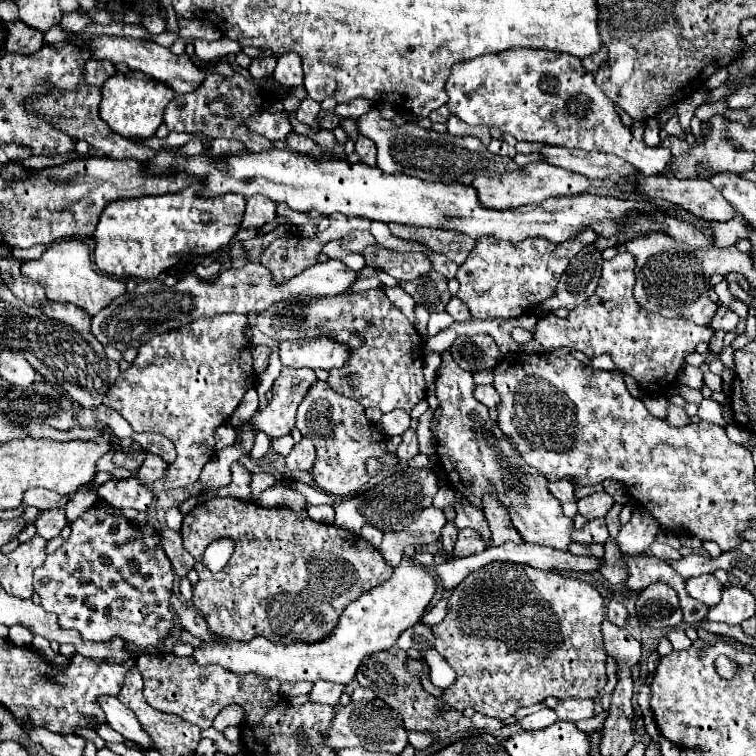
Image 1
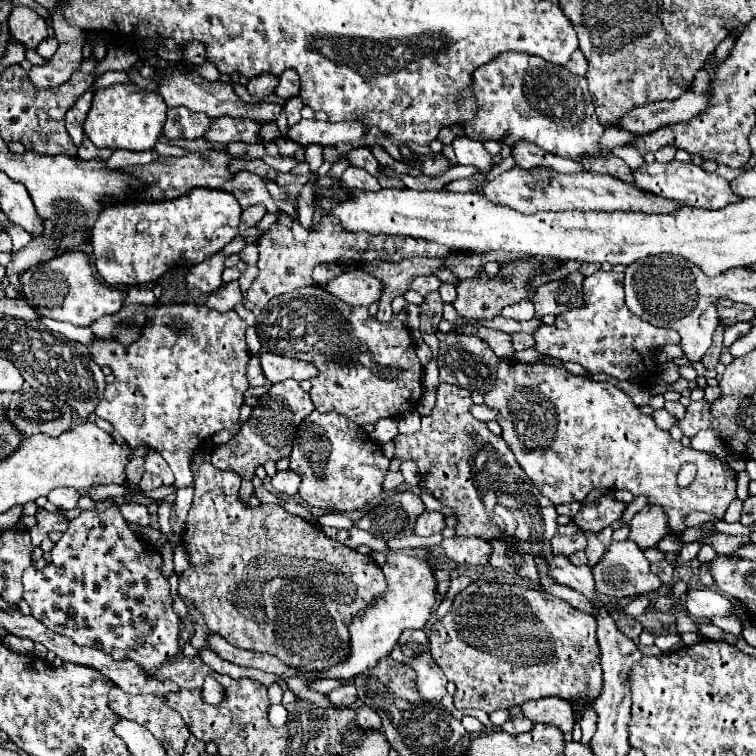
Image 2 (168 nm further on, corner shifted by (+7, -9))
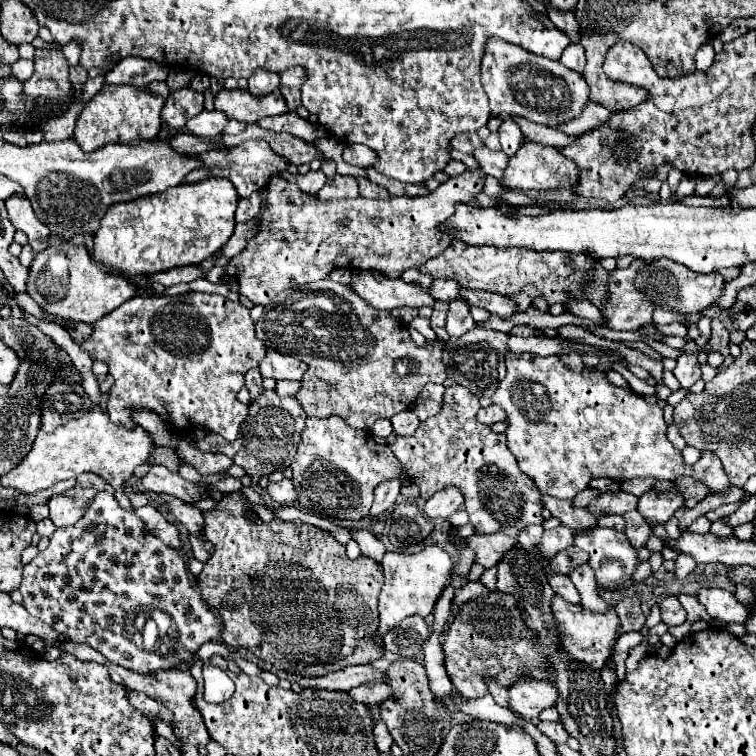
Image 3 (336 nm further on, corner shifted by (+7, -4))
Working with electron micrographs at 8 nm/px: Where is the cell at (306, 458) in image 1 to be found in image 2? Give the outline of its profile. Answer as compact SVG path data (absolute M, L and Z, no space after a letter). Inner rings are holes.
M286 471L286 473L276 473L272 477L272 487L280 493L280 495L296 495L298 493L298 485L300 485L300 477L292 471Z

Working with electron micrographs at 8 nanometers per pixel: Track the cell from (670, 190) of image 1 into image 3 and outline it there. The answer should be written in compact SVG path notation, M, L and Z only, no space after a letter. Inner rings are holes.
M526 142L526 146L522 146L522 150L518 150L518 154L514 158L510 158L510 162L504 170L504 178L502 178L504 190L524 190L524 192L526 190L540 192L540 190L552 190L552 188L566 188L566 190L574 190L574 194L576 194L578 182L580 182L580 168L576 166L576 162L572 162L570 158L556 152L556 148L536 144L536 142Z

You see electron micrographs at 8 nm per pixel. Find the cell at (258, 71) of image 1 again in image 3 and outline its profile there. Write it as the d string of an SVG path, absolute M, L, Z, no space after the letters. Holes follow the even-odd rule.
M258 68L250 78L248 78L248 90L254 96L266 96L274 92L280 86L280 76L276 72L268 72Z

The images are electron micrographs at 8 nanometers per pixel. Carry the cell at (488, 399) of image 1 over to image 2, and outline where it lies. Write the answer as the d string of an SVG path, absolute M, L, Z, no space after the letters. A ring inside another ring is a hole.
M472 405L470 413L472 413L478 421L484 421L484 423L496 419L496 415L498 415L496 409L490 409L490 407L486 407L486 405Z

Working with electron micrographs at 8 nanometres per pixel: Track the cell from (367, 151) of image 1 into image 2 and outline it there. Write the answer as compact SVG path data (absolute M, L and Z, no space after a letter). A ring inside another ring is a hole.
M348 167L342 175L342 181L352 189L362 189L362 191L378 191L380 189L380 183L376 181L376 177L368 175L364 169L358 169L358 167Z

